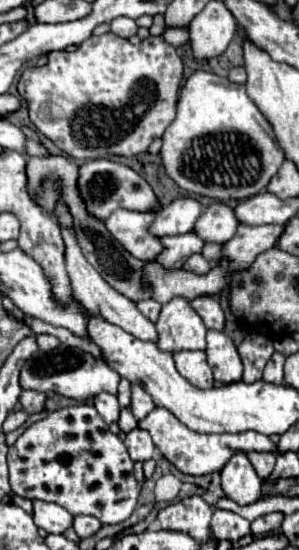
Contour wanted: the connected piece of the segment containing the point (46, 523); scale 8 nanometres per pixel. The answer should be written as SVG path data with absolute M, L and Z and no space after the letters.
M35 499L33 507L35 507L33 515L35 525L45 529L47 533L65 533L73 525L73 515L69 515L69 511L65 511L57 503L45 503Z

